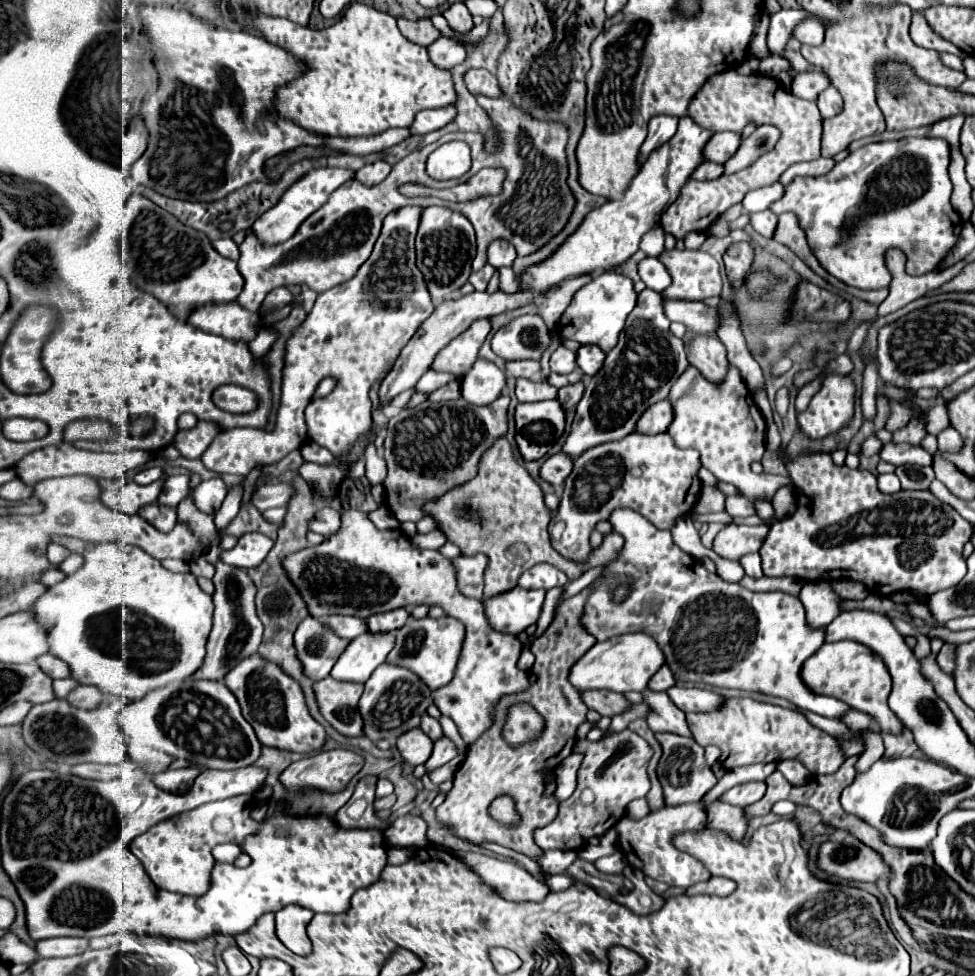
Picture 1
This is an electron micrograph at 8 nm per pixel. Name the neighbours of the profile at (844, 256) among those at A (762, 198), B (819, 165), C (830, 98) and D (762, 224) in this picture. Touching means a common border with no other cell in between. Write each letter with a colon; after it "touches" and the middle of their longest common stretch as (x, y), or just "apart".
A: touches (777, 199)
B: touches (809, 175)
C: apart
D: touches (773, 212)

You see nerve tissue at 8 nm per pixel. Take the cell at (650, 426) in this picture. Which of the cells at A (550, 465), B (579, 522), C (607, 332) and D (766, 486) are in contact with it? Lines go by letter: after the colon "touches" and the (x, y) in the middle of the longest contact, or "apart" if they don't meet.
A: apart
B: touches (649, 434)
C: apart
D: touches (672, 413)

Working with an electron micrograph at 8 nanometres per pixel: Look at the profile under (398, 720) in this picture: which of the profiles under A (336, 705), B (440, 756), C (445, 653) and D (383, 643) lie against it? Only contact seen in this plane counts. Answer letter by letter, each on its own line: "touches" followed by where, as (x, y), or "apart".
A: touches (358, 709)
B: apart
C: touches (412, 672)
D: touches (373, 671)

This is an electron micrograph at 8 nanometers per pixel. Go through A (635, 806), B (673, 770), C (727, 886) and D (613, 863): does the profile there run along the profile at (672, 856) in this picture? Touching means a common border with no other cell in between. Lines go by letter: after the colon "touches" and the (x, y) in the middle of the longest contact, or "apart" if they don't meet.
A: touches (637, 818)
B: touches (682, 803)
C: touches (698, 883)
D: touches (624, 855)

